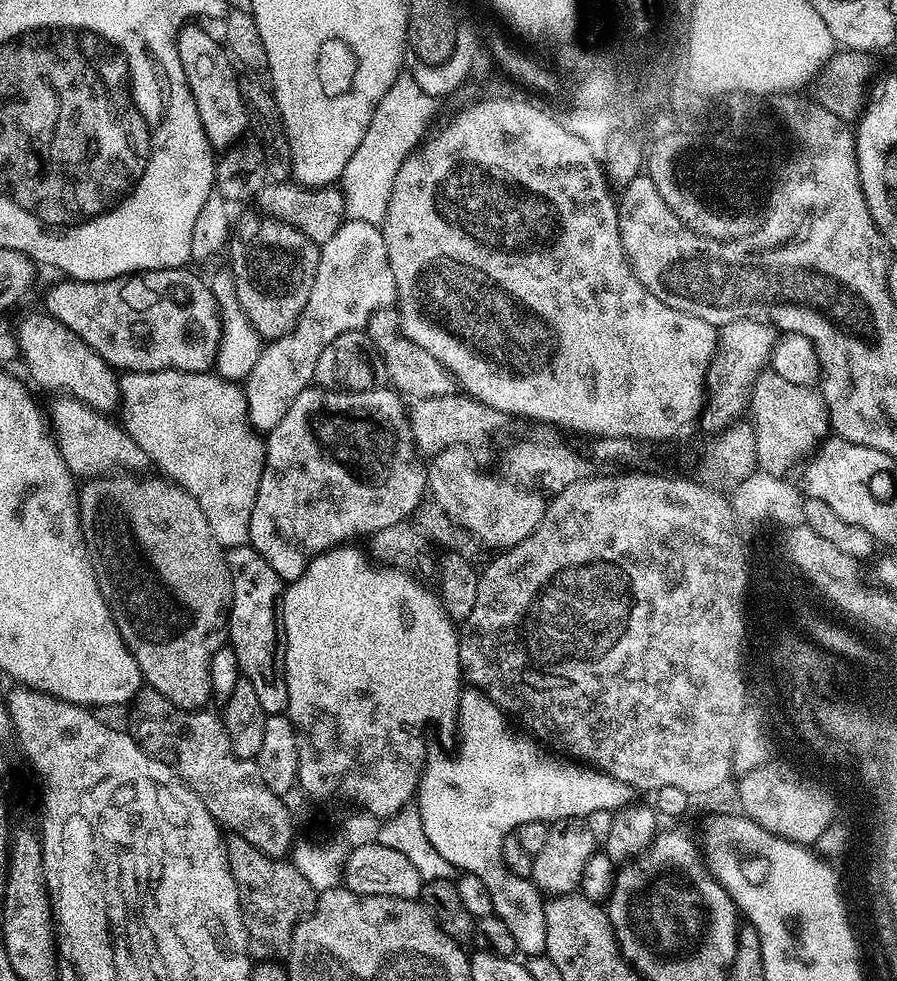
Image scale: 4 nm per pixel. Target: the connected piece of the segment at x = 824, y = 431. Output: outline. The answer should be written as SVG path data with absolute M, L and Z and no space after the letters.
M770 370L760 372L753 384L746 412L748 416L752 415L750 425L754 434L754 442L757 446L756 462L763 471L784 474L788 464L798 459L803 452L805 454L809 453L829 435L830 425L827 413L824 411L823 401L815 391L813 393L812 391L811 387L795 384L794 382L786 382L782 378L778 378L778 374L774 374Z

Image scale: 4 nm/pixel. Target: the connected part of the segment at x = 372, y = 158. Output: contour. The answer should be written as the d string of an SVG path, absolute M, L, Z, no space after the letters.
M408 70L401 71L390 90L382 94L382 102L378 102L374 118L370 118L370 126L366 126L366 135L358 145L358 150L354 150L350 162L346 162L342 177L346 212L351 219L383 225L388 216L394 178L409 156L421 147L422 141L429 135L428 123L436 116L436 104L437 97L426 94L426 90L418 86Z

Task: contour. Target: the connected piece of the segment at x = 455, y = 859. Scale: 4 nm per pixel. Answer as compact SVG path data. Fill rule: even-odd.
M474 690L461 691L458 717L460 753L453 760L440 760L425 767L418 789L418 807L430 846L434 846L434 850L438 850L438 854L442 854L442 858L461 873L474 874L474 878L479 878L486 885L486 890L490 890L493 913L506 922L514 937L517 953L530 957L541 955L546 946L546 900L531 879L516 876L508 869L502 854L504 840L526 822L584 818L594 810L615 813L633 799L634 790L579 762L559 764L554 757L543 752L545 749L539 743L515 736L507 723L509 721L504 714L486 696Z

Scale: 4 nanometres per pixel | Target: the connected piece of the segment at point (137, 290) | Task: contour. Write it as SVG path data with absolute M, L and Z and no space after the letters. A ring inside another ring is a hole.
M187 267L182 268L160 268L157 272L142 272L131 276L119 276L113 280L73 280L71 278L61 279L61 284L56 284L44 296L43 311L49 316L53 316L62 326L66 326L94 354L98 354L109 368L113 370L123 370L124 372L165 372L166 370L178 370L179 372L207 372L215 365L217 348L220 345L220 311L216 305L216 299L212 296L212 289L207 283L204 284L195 276L188 272Z

